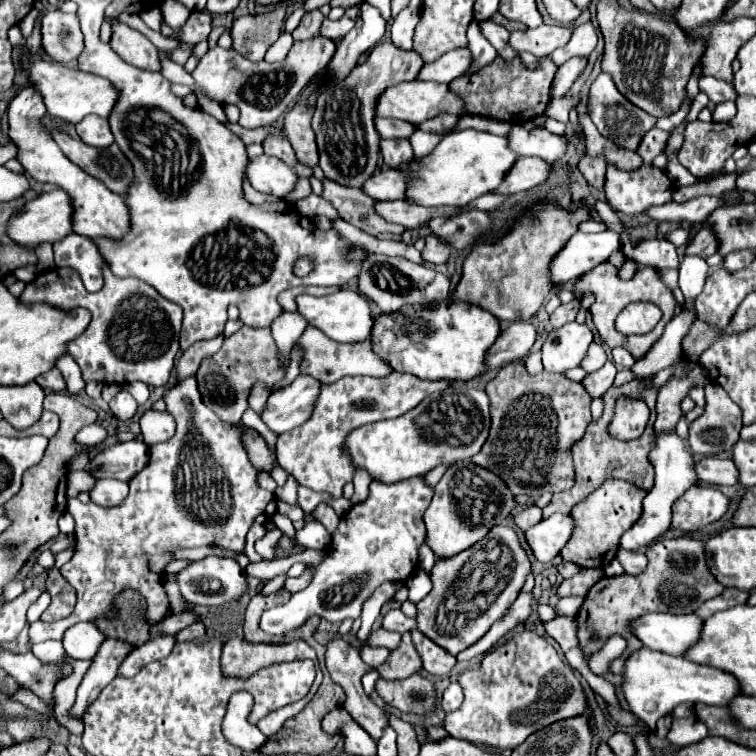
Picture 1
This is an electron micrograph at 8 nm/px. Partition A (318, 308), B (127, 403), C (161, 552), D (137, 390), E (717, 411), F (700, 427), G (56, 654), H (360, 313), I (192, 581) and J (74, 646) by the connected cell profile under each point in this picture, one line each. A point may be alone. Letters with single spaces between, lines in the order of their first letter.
A H
B
C
D
E F
G
I
J

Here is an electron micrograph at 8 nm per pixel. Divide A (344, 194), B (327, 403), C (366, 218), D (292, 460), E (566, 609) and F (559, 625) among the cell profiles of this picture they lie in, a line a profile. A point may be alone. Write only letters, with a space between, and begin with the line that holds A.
A C
B D
E
F

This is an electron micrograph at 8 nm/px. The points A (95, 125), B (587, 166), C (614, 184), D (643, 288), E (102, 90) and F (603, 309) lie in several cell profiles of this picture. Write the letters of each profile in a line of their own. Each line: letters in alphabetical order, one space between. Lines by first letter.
A
B
C
D F
E

